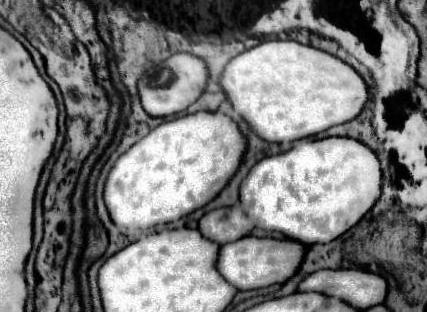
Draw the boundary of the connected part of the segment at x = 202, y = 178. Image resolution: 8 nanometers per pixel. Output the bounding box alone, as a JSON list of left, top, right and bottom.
[104,112,248,228]

